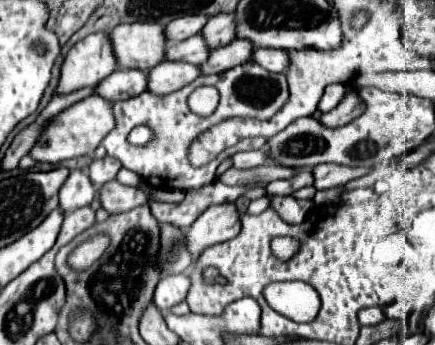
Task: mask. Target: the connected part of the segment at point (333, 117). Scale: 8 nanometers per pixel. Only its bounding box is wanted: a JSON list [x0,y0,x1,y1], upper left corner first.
[319,90,365,128]

